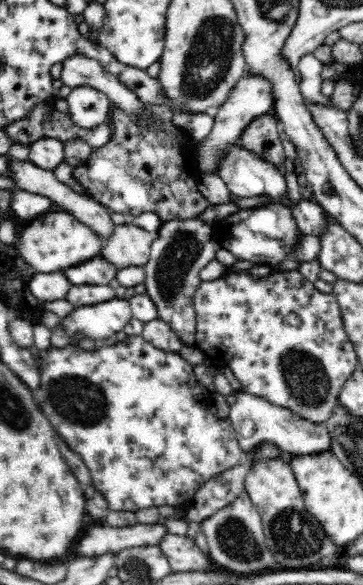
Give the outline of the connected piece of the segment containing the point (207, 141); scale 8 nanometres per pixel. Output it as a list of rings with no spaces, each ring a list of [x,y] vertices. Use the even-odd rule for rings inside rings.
[[[246,72],[243,78],[235,85],[235,88],[229,93],[226,98],[218,108],[215,116],[214,126],[210,131],[210,134],[201,142],[199,150],[196,155],[197,157],[197,167],[201,171],[210,172],[212,174],[216,173],[216,158],[218,154],[228,148],[230,144],[234,142],[239,142],[239,136],[242,131],[254,118],[262,115],[273,114],[274,110],[274,85],[266,79],[266,76],[261,74],[252,74],[251,72]]]

